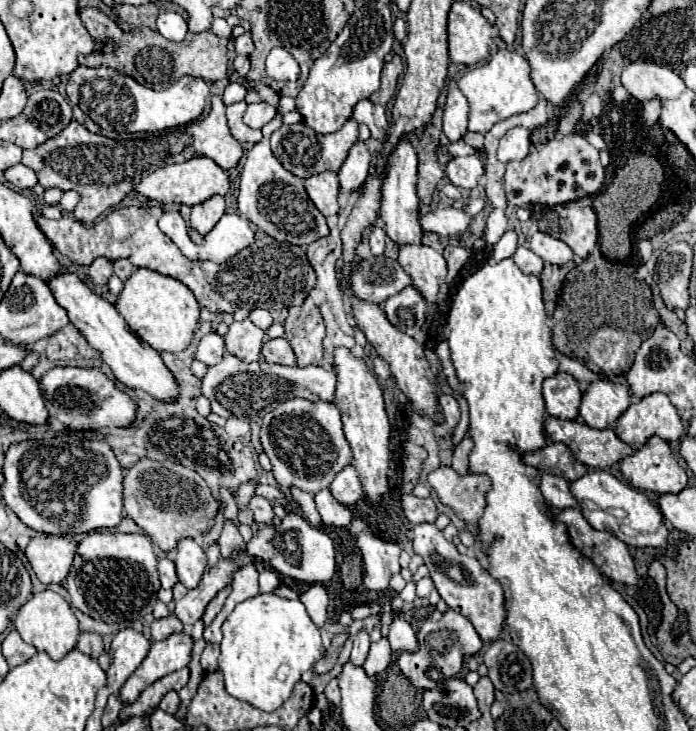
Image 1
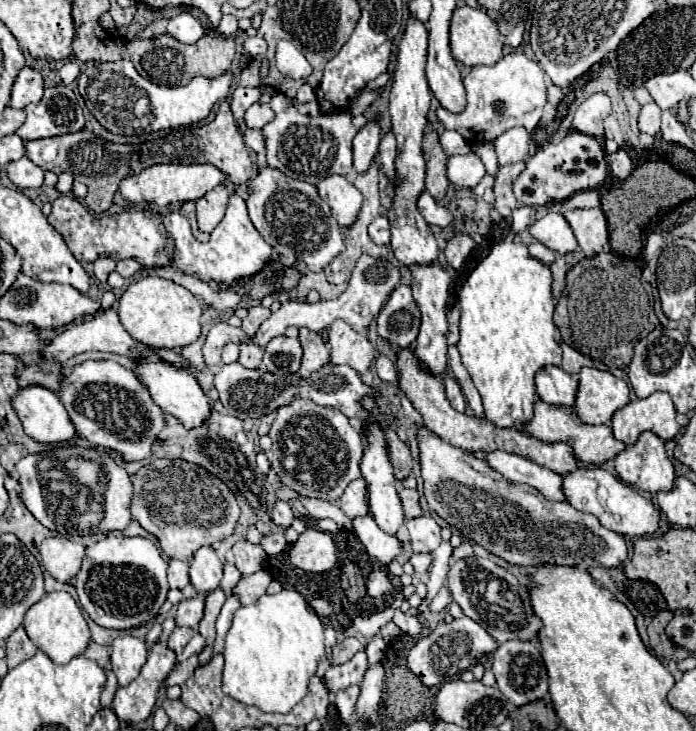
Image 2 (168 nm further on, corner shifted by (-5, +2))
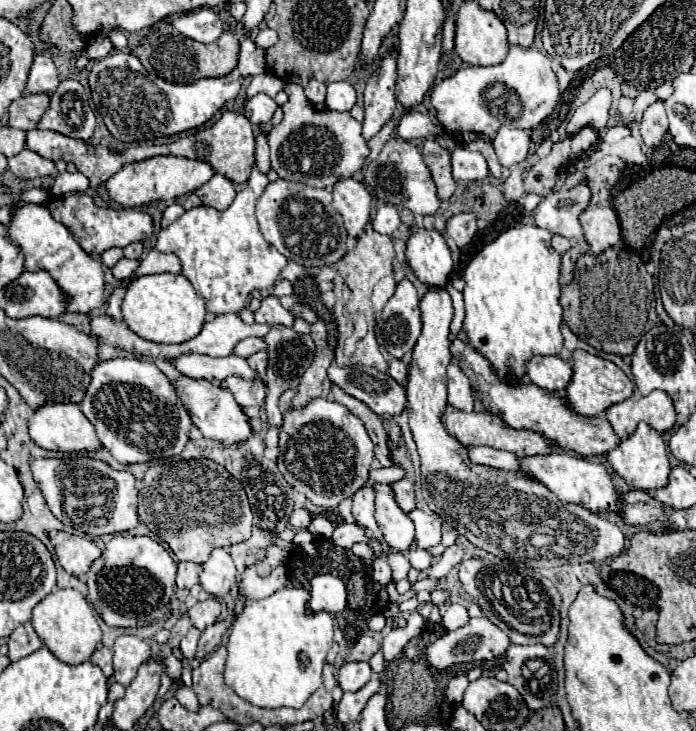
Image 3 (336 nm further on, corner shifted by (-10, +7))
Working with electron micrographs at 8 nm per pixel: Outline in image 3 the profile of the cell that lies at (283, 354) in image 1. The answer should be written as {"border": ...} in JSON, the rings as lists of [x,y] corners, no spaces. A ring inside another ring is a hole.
{"border":[[[272,326],[272,330],[264,336],[264,342],[268,344],[268,370],[264,376],[264,382],[268,384],[268,398],[266,398],[266,416],[268,416],[268,426],[270,428],[280,428],[282,426],[282,412],[278,410],[278,398],[284,390],[296,388],[298,380],[302,378],[304,370],[312,364],[314,358],[314,342],[310,336],[300,336],[288,326]]]}

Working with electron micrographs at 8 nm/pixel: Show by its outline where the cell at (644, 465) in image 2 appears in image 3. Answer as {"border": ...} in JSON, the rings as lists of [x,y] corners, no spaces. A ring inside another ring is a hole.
{"border":[[[640,422],[636,432],[630,438],[622,440],[608,454],[608,462],[612,464],[616,474],[620,474],[626,480],[626,484],[632,488],[658,490],[658,488],[664,488],[668,484],[670,460],[668,460],[668,452],[666,452],[666,444],[662,440],[662,434],[656,432],[654,428],[650,428],[646,422]]]}

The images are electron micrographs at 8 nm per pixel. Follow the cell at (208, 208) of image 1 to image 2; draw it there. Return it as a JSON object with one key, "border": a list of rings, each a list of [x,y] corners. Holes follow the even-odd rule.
{"border":[[[217,185],[215,189],[207,191],[201,199],[197,199],[197,223],[201,231],[211,233],[217,227],[217,223],[225,215],[227,199],[229,191],[225,185]]]}

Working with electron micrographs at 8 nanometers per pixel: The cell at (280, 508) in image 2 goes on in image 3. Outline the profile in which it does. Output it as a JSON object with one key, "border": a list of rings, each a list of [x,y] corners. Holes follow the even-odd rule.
{"border":[[[296,508],[296,510],[292,512],[292,518],[290,518],[288,522],[290,522],[292,528],[300,530],[300,528],[306,528],[306,526],[310,524],[310,520],[312,520],[312,516],[310,516],[310,512],[308,512],[306,508]]]}

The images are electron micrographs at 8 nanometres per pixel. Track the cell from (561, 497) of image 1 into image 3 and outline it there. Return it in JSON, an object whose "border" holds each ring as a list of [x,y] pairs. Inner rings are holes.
{"border":[[[472,446],[470,448],[470,460],[476,464],[484,464],[484,466],[526,474],[520,466],[520,458],[512,452],[506,452],[506,450],[496,450],[490,446]]]}

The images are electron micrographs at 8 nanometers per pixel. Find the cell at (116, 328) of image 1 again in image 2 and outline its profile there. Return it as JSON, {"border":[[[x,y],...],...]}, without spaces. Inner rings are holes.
{"border":[[[149,355],[145,359],[137,361],[137,375],[141,379],[141,383],[149,389],[153,401],[169,415],[173,415],[175,419],[179,419],[187,429],[197,429],[203,427],[209,413],[211,413],[211,401],[209,397],[203,393],[203,389],[199,387],[197,379],[185,371],[185,369],[177,369],[171,367],[169,363],[163,363],[157,355]]]}

